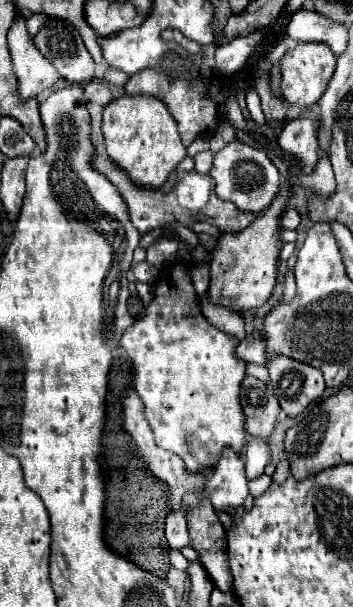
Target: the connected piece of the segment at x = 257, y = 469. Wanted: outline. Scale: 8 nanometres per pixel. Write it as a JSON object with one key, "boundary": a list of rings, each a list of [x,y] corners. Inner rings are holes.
{"boundary":[[[252,438],[246,446],[246,478],[256,480],[258,476],[262,476],[268,460],[270,460],[270,452],[266,440]]]}

